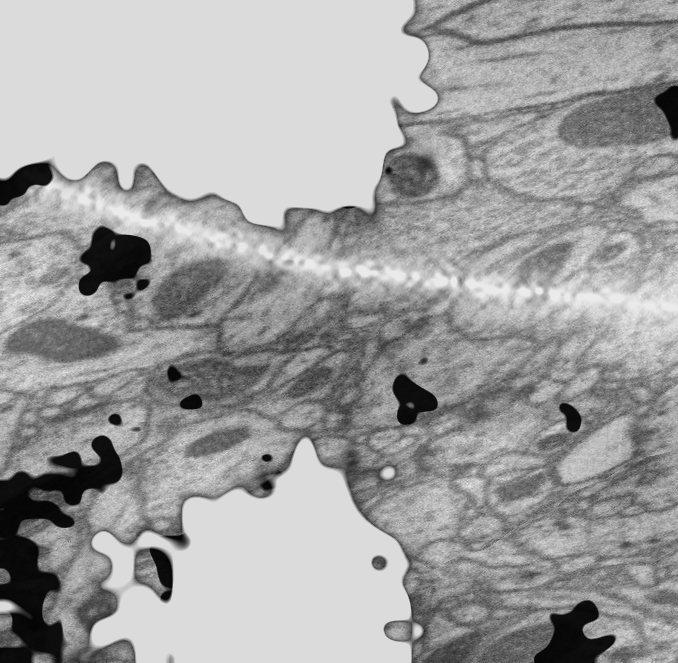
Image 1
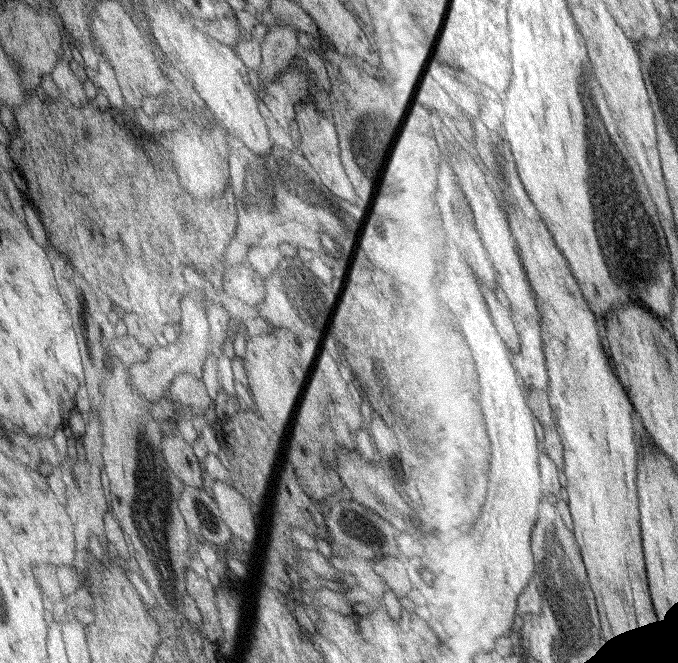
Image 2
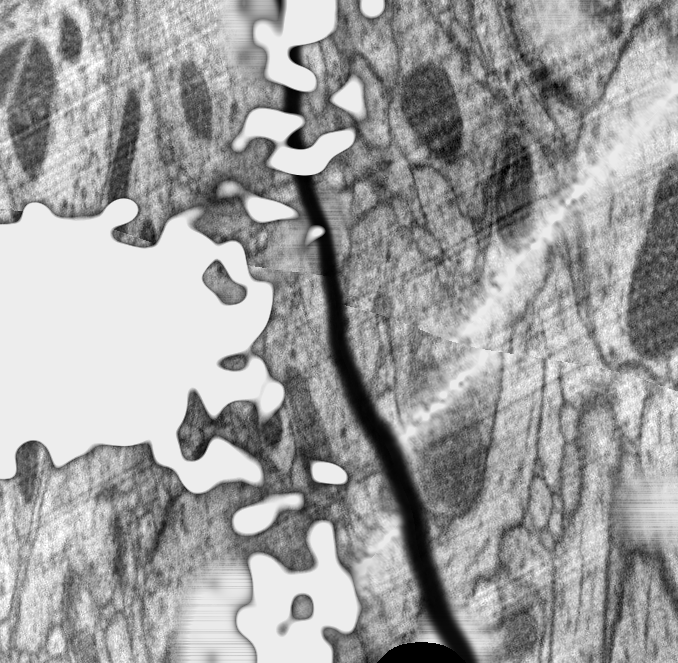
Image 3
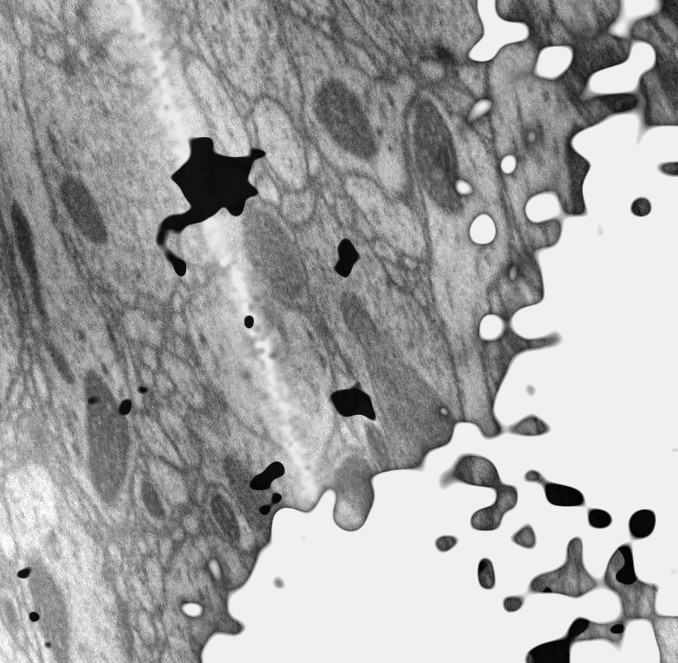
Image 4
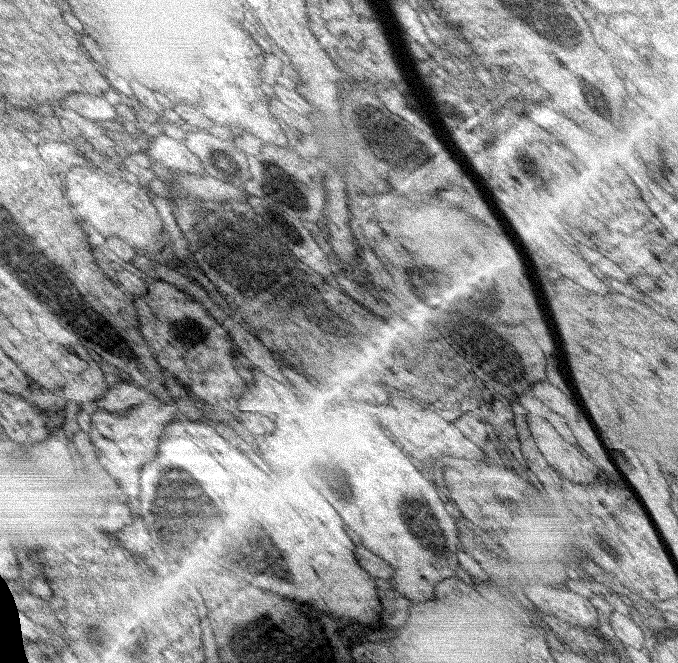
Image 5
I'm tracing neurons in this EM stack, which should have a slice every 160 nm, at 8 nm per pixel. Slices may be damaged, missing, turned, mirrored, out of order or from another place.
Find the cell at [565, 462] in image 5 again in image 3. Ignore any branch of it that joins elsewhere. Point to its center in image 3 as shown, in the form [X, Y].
[372, 103]

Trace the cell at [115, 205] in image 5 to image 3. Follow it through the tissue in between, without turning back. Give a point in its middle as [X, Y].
[531, 565]

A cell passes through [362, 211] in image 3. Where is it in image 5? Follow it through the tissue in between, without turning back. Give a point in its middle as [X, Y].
[606, 522]

